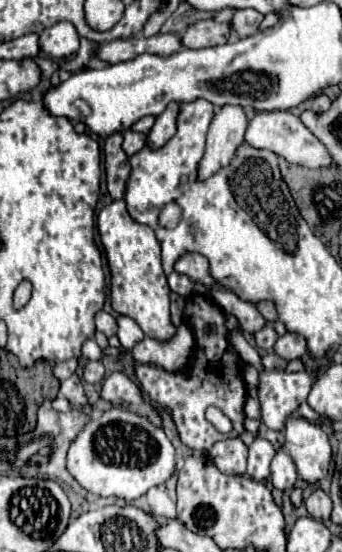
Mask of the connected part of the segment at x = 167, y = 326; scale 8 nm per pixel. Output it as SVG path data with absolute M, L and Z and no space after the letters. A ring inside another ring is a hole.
M115 200L107 204L97 216L99 236L107 254L111 270L111 304L117 314L133 318L145 336L167 342L175 334L175 326L169 316L169 286L167 276L161 268L161 246L149 226L135 222L127 208L125 200Z

